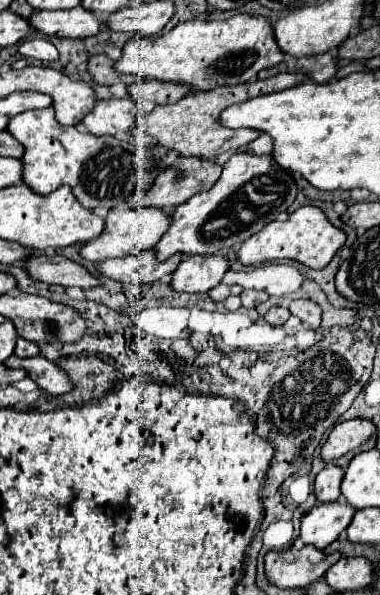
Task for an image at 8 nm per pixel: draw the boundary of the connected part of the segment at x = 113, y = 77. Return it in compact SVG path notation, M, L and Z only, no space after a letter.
M90 56L88 60L88 74L92 76L92 80L96 84L102 84L102 86L110 86L114 82L120 82L122 76L118 72L112 72L112 64L114 60L110 60L108 56Z

